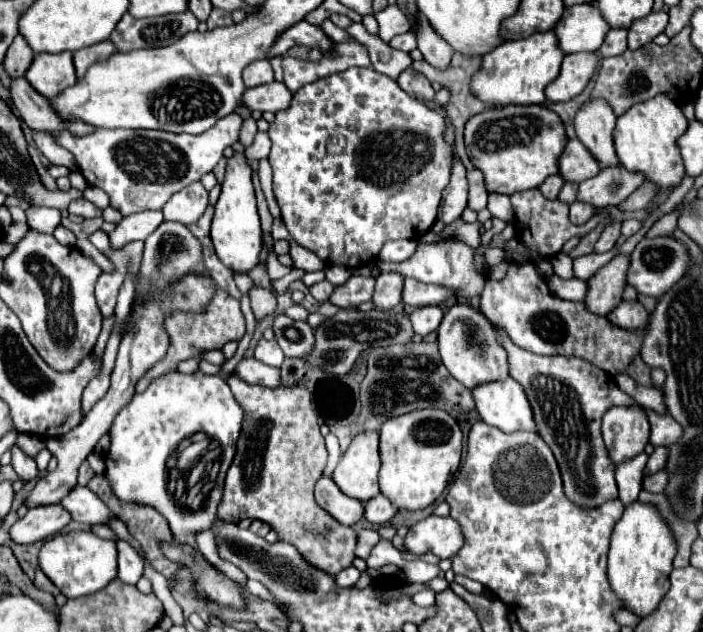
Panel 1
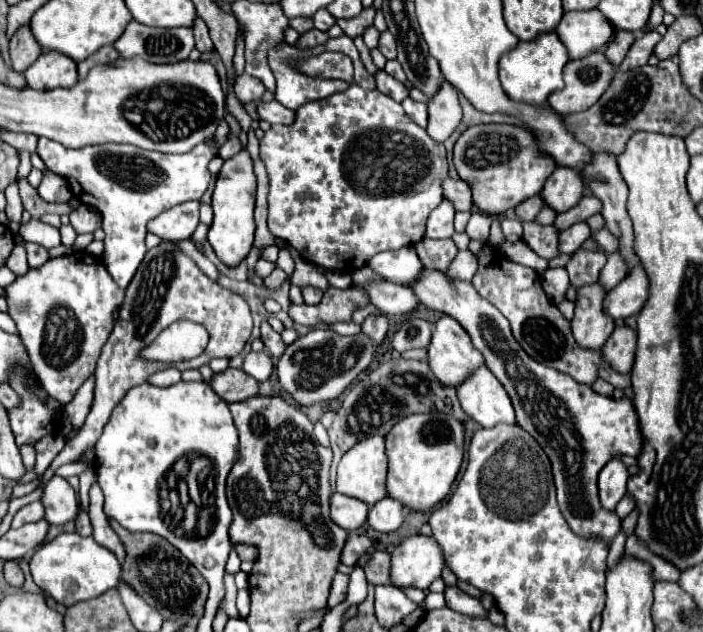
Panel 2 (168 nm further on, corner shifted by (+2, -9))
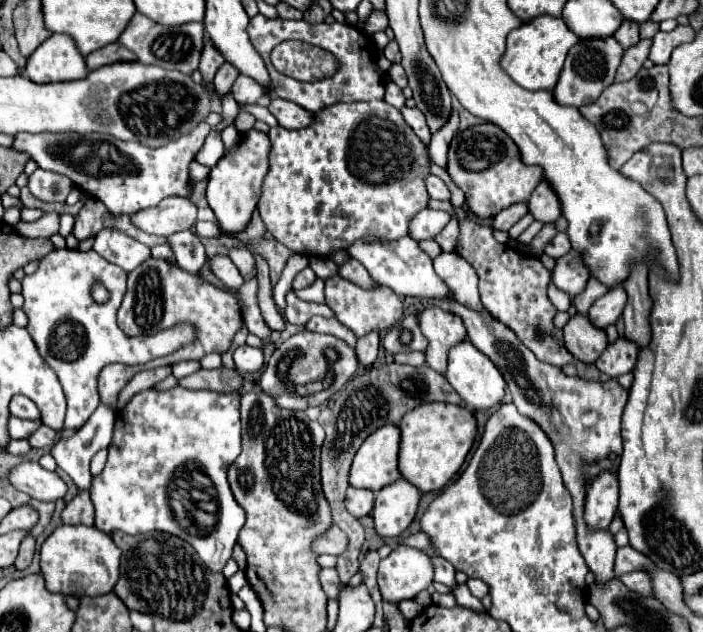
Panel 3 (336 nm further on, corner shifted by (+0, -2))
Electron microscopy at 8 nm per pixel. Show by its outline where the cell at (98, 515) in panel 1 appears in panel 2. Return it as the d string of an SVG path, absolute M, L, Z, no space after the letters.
M53 476L43 486L41 504L45 508L45 520L49 524L65 524L69 520L75 520L79 512L75 490L67 484L65 478L59 478L59 476Z

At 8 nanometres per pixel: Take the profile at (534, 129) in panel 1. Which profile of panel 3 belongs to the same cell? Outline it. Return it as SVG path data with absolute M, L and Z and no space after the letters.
M481 123L459 131L449 147L447 169L453 181L465 191L469 211L479 217L493 217L501 209L521 201L529 201L529 213L541 223L557 221L563 215L557 193L553 191L551 183L543 181L543 169L539 169L539 165L525 165L515 141L497 125Z

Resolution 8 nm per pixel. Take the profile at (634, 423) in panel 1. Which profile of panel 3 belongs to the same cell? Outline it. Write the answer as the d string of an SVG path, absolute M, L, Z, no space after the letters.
M601 471L587 491L585 499L587 525L595 529L607 529L613 515L617 513L617 499L619 499L617 473Z

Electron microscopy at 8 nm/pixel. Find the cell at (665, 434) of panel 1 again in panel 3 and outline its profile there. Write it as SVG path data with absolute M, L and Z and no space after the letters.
M445 299L445 305L451 313L459 315L467 327L469 341L501 371L505 377L507 389L511 391L517 411L533 419L551 439L557 455L557 465L563 475L563 483L573 497L573 517L577 531L577 545L585 557L589 569L597 575L597 583L613 579L613 561L615 561L615 539L609 531L595 531L587 527L583 519L583 503L587 495L587 473L585 467L607 459L611 453L621 455L621 417L627 405L627 389L623 389L617 379L607 383L585 381L579 377L565 375L559 367L539 361L515 335L511 327L501 323L497 317L489 315L485 309L471 309L455 299Z

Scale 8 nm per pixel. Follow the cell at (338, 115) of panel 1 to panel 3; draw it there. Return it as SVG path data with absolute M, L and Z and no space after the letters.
M373 99L373 101L353 101L353 103L335 103L335 105L329 105L317 113L313 113L313 121L309 127L303 127L303 129L295 129L295 131L289 131L281 125L277 127L271 127L269 129L269 141L271 141L271 153L269 153L269 173L263 181L263 193L261 193L261 199L259 199L259 213L261 213L261 219L267 227L267 231L277 239L281 241L285 247L289 247L293 253L299 253L299 255L307 255L307 257L321 257L321 259L327 259L333 251L339 251L339 249L349 249L355 241L391 241L391 239L401 239L405 235L409 235L409 223L411 219L423 211L431 197L427 193L427 187L425 187L425 177L429 175L429 169L431 169L431 157L429 157L429 149L427 145L415 135L415 131L403 121L403 115L399 109L391 107L389 103L385 103L383 99Z

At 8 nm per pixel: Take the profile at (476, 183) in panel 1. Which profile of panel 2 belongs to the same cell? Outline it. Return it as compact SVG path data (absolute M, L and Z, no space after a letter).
M445 180L443 184L443 200L453 202L455 210L471 210L473 202L471 202L471 190L463 180Z

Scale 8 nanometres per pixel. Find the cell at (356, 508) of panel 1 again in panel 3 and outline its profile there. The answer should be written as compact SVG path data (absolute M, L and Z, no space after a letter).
M349 487L347 489L347 499L345 499L345 507L347 511L361 519L365 515L371 513L371 507L373 507L373 493L367 491L367 489L357 489L357 487Z

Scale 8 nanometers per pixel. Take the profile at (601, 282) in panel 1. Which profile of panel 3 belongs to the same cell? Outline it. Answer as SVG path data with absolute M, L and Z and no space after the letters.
M577 313L567 321L563 327L565 333L565 347L585 363L595 363L601 351L607 347L607 333L605 329L595 327L587 315Z

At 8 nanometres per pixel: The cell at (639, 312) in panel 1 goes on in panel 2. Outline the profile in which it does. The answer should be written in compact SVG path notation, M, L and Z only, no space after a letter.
M629 326L615 328L605 346L601 348L605 362L619 372L619 374L629 374L635 358L635 344L637 344L637 332L631 330Z

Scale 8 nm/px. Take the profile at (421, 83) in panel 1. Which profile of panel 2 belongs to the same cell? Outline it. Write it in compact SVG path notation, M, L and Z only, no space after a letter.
M407 98L407 100L403 102L403 110L405 110L405 114L407 114L413 122L417 122L417 126L427 128L427 104L413 102L411 98Z

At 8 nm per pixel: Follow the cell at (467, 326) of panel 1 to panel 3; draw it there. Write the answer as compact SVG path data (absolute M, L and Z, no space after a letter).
M429 307L419 313L419 327L427 337L427 363L439 371L447 371L447 353L451 347L467 339L463 319L443 311L443 307Z

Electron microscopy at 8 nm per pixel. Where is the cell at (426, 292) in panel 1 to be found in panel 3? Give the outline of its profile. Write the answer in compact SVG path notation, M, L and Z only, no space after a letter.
M349 259L347 263L343 263L341 269L339 269L339 275L341 275L343 279L353 281L355 285L359 285L359 287L363 287L363 289L377 289L377 287L379 287L379 283L377 283L377 281L367 273L367 269L365 269L359 261L355 261L355 259Z

